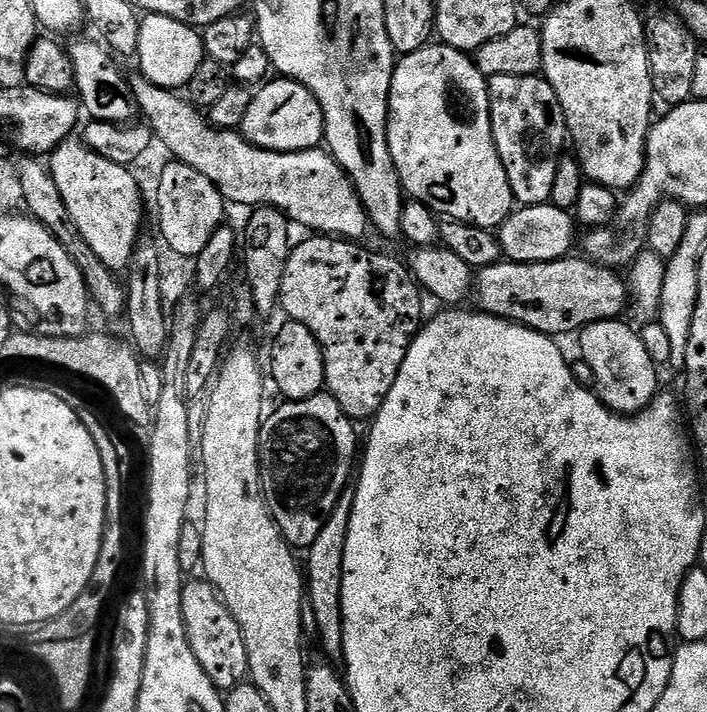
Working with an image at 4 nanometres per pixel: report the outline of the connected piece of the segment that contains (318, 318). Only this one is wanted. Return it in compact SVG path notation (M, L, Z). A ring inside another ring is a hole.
M324 234L311 238L313 240L304 240L301 244L299 241L288 256L280 287L279 307L288 311L288 320L306 325L318 338L324 351L324 383L331 396L344 407L344 413L353 421L368 422L384 405L384 399L390 394L398 378L398 370L410 350L412 339L422 327L422 289L403 259L395 260L392 256L371 252L368 248L360 248L364 246L359 243L344 238L329 238Z

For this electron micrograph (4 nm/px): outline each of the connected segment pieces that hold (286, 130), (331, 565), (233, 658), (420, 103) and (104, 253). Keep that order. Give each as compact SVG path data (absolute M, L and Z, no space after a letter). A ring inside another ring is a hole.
M272 78L259 91L252 97L250 110L246 110L242 125L242 134L246 139L260 148L275 152L301 152L307 148L321 147L324 140L324 110L307 85L297 80Z
M351 491L344 492L333 510L326 526L309 548L308 568L306 564L306 594L310 612L314 614L318 630L322 636L322 644L333 661L341 661L344 655L344 620L342 615L341 594L344 578L344 556L346 536L349 534L349 518L355 504L355 495Z
M189 579L184 586L183 614L190 644L216 688L231 690L245 683L250 676L244 631L241 630L228 605L221 600L216 587L209 584L207 579L199 579Z
M430 42L425 48L403 53L397 59L390 86L390 102L388 103L388 141L390 142L390 154L394 158L394 166L400 175L400 183L404 185L405 193L411 199L422 201L432 209L433 213L439 214L441 217L444 215L444 218L449 221L473 224L479 228L499 229L500 225L512 215L514 199L511 180L507 176L506 166L503 164L503 159L496 147L492 126L492 97L489 95L489 77L480 71L475 59L469 53L459 52L458 49L451 48L449 44L443 42Z
M69 138L51 153L50 171L58 186L58 194L62 194L62 202L66 202L66 210L70 210L70 218L78 226L82 238L98 254L98 258L113 270L127 269L133 263L141 243L140 227L144 224L144 200L140 197L140 184L131 176L129 169L122 164L110 162L102 154L89 148L87 144L76 138Z

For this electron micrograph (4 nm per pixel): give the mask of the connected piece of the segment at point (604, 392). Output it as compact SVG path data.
M617 318L594 322L579 333L578 339L580 352L584 355L588 368L596 375L595 387L598 389L600 399L613 412L635 414L644 411L658 395L658 387L656 388L658 366L646 350L643 335L622 321L623 319Z

